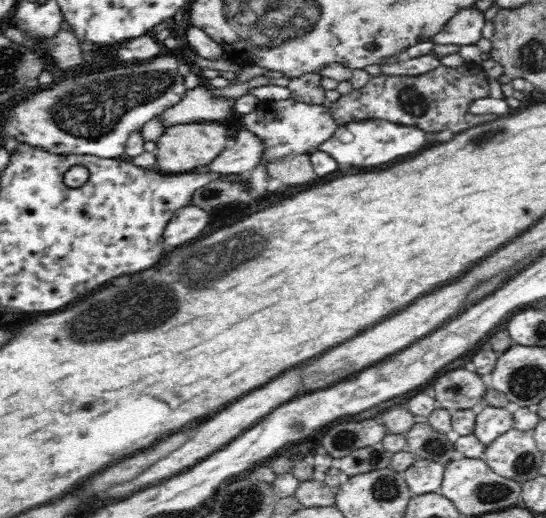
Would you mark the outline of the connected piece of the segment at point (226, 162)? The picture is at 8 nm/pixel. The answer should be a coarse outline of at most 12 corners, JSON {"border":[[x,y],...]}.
{"border":[[245,128],[234,147],[190,173],[247,175],[262,141]]}

